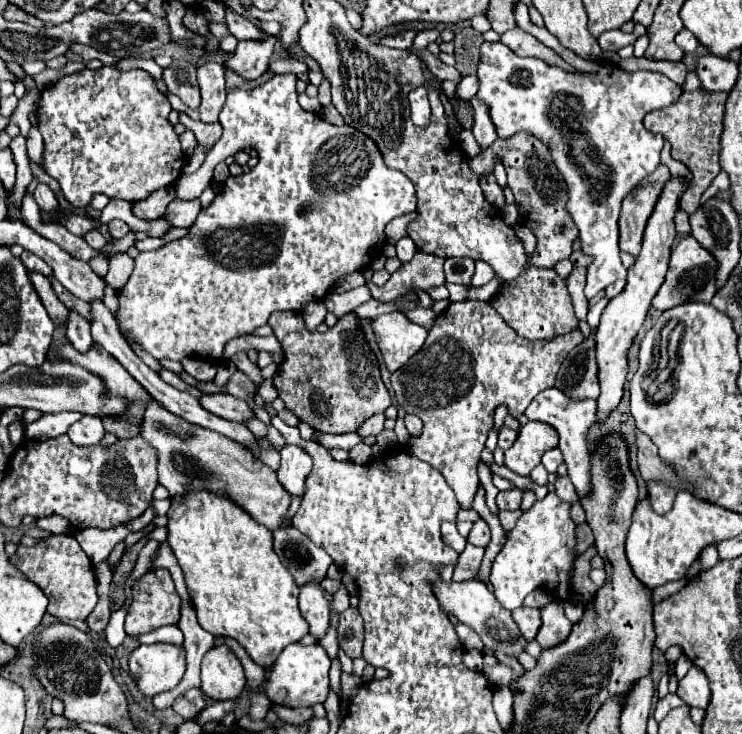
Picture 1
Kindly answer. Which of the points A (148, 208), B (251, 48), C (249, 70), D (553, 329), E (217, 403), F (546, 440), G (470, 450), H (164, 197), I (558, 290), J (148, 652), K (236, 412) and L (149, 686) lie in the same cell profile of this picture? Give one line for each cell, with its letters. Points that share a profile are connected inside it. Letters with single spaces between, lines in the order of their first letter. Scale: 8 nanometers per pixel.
A H
B C
D I
E K
F
G
J L

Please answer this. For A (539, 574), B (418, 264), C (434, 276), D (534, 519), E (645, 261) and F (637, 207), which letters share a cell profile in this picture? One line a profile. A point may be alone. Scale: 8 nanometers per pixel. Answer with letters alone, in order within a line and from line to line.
A D
B C
E
F

